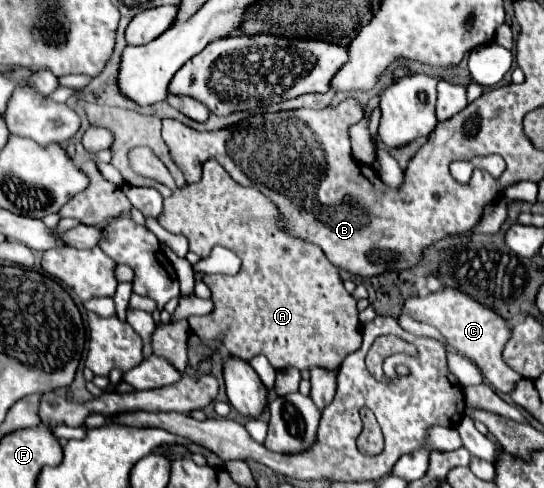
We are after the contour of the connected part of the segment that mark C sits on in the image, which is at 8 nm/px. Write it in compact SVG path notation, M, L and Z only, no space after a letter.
M443 288L437 292L431 292L427 296L411 296L405 300L403 310L417 322L435 326L445 338L449 348L453 348L457 354L469 358L477 364L483 378L499 392L513 392L515 384L521 380L517 372L513 372L503 362L503 348L511 336L511 326L503 320L503 316L497 316L497 312L485 308L477 298L465 296L459 288Z

